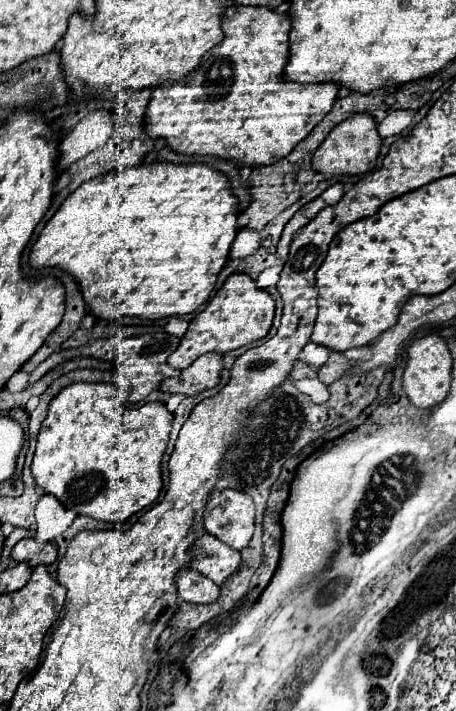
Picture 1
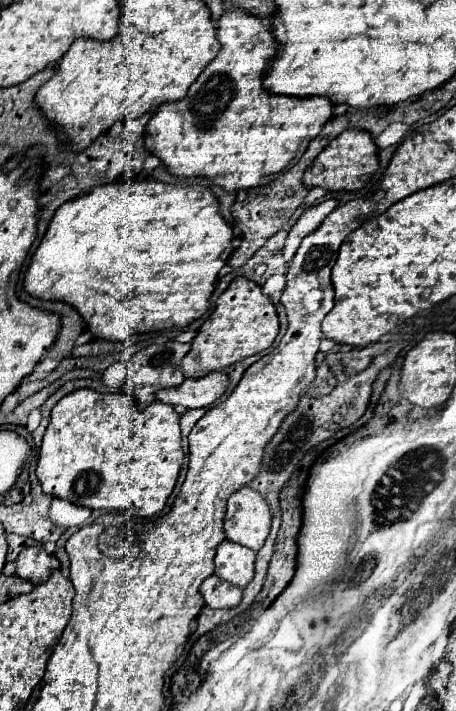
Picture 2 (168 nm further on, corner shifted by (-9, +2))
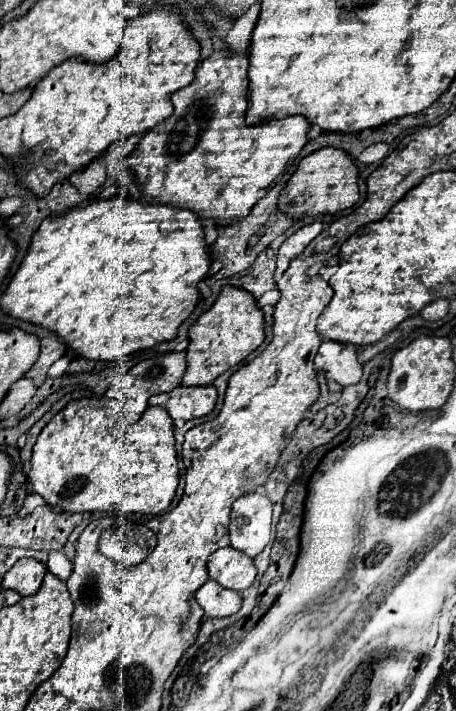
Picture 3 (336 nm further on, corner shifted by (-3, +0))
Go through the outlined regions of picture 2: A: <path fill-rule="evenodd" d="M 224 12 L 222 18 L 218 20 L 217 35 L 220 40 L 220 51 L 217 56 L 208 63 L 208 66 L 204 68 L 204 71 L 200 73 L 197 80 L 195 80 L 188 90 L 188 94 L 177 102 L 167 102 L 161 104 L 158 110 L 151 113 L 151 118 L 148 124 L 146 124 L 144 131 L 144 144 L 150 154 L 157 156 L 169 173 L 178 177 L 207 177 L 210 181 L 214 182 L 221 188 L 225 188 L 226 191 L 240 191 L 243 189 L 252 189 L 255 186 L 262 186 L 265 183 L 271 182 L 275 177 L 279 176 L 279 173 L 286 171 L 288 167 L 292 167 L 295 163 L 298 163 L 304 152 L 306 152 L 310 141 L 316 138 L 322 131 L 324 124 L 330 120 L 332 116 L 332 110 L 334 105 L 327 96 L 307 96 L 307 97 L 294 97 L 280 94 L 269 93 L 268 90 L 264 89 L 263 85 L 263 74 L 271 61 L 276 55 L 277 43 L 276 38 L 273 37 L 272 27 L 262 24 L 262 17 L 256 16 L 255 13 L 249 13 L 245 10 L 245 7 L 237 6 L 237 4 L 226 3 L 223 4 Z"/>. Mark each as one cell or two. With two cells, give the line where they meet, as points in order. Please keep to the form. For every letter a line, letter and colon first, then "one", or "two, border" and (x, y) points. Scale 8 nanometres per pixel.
A: one

